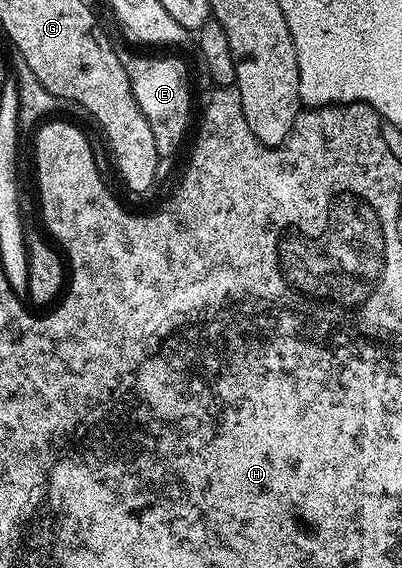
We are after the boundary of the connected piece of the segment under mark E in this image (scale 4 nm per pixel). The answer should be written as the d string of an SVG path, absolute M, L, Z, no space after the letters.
M122 44L116 45L118 59L130 78L130 88L142 114L149 121L160 159L176 154L191 122L191 92L186 64L173 56L135 54Z

